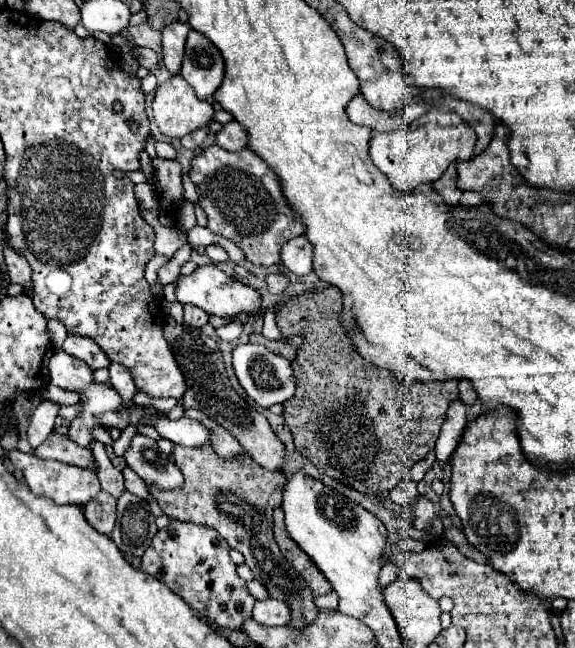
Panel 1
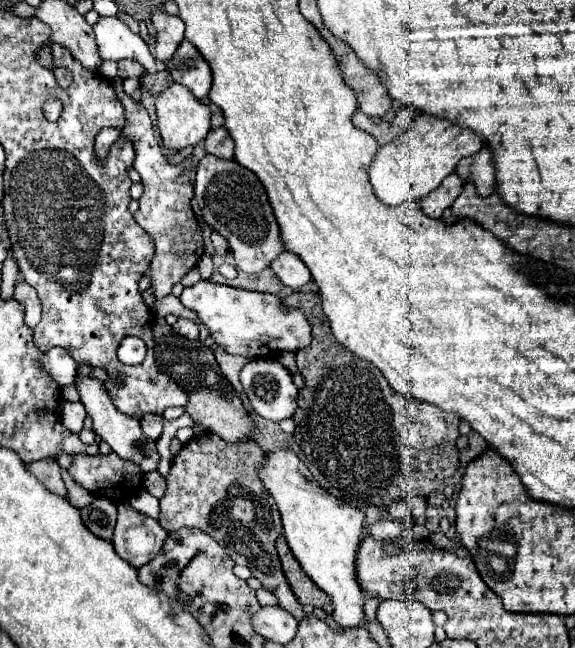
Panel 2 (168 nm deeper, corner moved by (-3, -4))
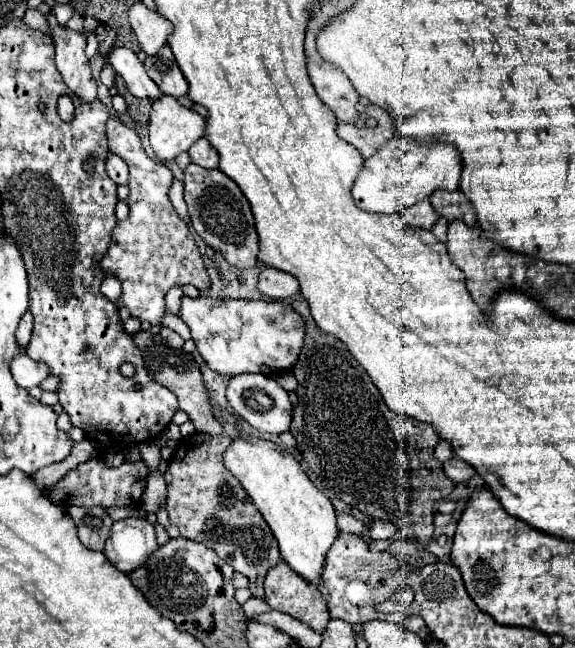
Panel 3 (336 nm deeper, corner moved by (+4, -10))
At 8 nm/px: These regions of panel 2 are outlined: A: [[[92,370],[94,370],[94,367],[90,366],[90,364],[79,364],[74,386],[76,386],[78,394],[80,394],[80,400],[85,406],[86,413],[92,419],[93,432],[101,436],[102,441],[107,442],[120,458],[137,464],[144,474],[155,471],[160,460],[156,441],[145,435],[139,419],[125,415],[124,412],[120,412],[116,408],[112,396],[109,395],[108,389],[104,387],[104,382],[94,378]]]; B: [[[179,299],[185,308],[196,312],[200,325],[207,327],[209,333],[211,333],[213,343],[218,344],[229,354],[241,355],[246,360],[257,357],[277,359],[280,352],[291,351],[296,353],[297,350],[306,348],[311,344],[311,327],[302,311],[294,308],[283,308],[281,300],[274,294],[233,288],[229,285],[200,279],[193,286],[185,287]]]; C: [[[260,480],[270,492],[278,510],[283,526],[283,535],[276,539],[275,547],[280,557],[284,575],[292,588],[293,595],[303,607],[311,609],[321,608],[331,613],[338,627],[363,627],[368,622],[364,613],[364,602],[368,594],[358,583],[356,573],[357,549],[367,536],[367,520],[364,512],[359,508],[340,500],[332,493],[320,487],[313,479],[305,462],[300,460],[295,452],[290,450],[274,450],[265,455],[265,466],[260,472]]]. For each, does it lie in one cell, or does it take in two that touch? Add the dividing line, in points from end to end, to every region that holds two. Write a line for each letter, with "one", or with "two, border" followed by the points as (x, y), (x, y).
A: one
B: one
C: two, border (283, 534), (291, 554), (304, 573), (331, 600), (332, 612)

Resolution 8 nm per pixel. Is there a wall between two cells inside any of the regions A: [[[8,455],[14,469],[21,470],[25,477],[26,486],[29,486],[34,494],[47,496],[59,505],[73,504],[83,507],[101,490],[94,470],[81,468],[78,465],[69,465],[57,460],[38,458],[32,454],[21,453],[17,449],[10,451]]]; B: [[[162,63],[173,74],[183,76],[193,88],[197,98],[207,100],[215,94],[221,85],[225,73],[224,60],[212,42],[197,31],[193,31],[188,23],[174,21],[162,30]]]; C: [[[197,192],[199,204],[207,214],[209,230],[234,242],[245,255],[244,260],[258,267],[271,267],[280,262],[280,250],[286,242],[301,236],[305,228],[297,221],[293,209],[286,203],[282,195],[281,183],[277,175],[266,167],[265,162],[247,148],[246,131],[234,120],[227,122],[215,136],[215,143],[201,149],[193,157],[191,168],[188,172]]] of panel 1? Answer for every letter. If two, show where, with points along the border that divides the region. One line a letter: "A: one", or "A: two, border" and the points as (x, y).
A: one
B: two, border (191, 29), (187, 33), (184, 43), (179, 73)
C: two, border (214, 144), (216, 143), (231, 151), (246, 148)

